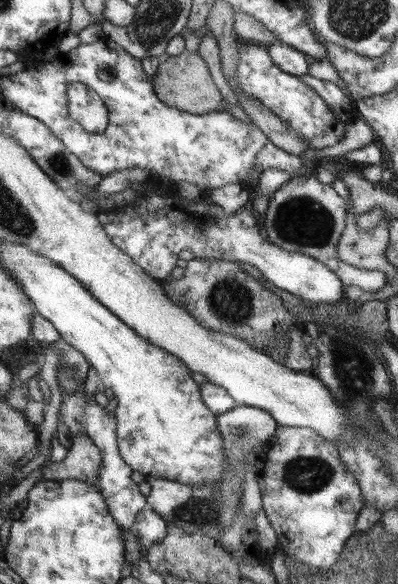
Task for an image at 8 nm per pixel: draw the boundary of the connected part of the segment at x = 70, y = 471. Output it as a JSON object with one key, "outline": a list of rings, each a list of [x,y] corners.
{"outline":[[[84,432],[71,437],[72,446],[68,455],[60,463],[51,462],[45,469],[43,477],[51,480],[80,480],[93,486],[98,484],[98,474],[103,454],[91,438]]]}

